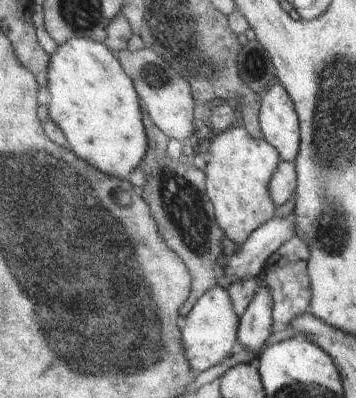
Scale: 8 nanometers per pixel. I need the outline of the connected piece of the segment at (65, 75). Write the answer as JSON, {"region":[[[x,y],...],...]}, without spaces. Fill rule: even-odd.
{"region":[[[74,37],[59,45],[49,70],[49,88],[42,98],[50,116],[64,130],[74,150],[102,172],[128,179],[142,162],[148,145],[134,80],[106,43]]]}

